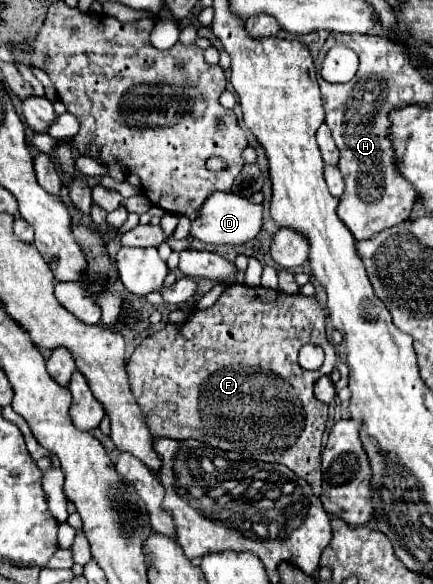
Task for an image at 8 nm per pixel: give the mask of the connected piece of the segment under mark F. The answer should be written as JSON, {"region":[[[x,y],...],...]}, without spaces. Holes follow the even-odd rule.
{"region":[[[232,284],[212,308],[192,312],[182,330],[168,324],[160,332],[148,336],[128,362],[128,376],[154,438],[178,440],[180,432],[180,438],[198,438],[220,450],[244,452],[254,460],[284,464],[298,478],[304,478],[318,496],[322,480],[320,444],[328,420],[328,406],[316,400],[312,386],[320,376],[330,374],[334,364],[336,350],[326,338],[326,310],[316,296],[290,296],[280,290]],[[308,342],[318,344],[326,354],[318,370],[304,370],[298,364],[298,350]],[[166,402],[176,404],[174,418],[160,416]]]}

